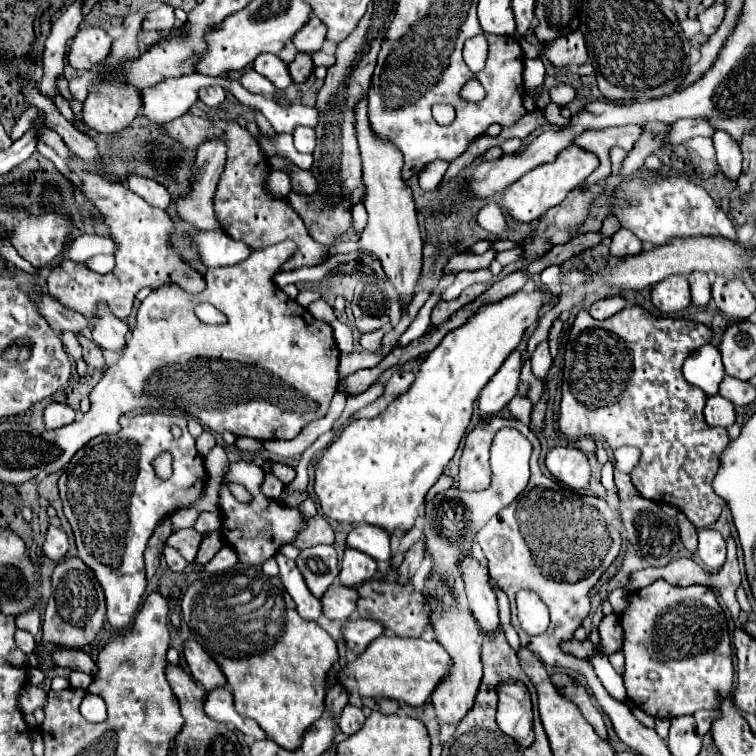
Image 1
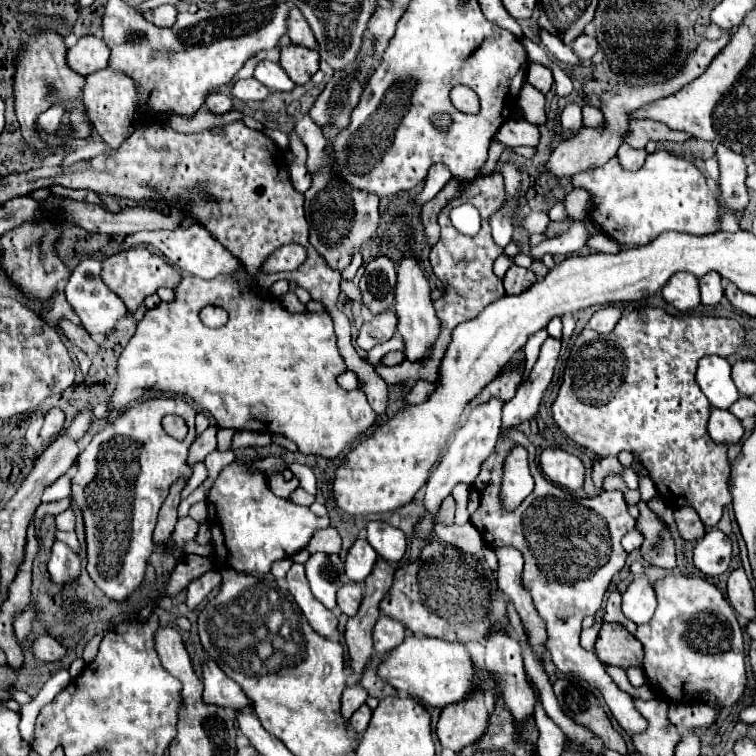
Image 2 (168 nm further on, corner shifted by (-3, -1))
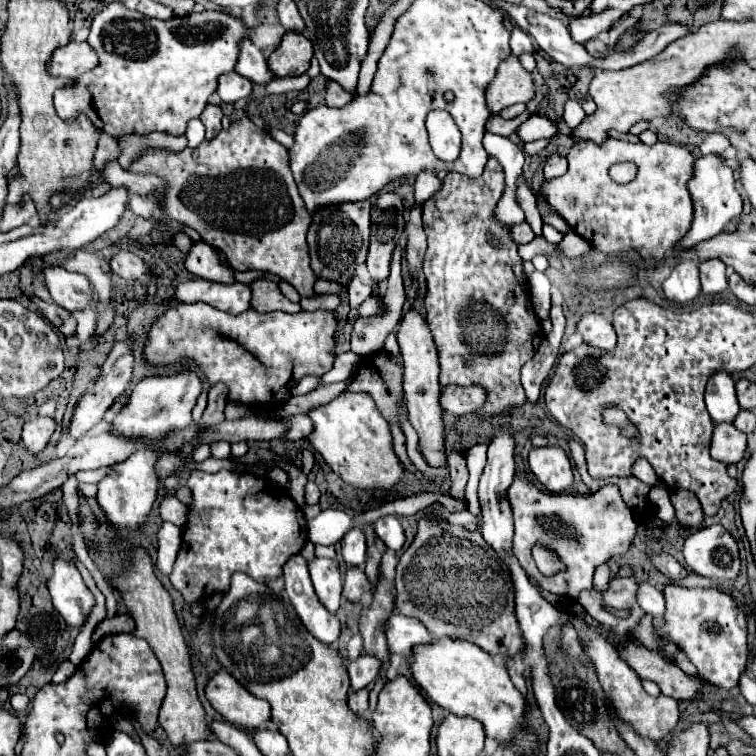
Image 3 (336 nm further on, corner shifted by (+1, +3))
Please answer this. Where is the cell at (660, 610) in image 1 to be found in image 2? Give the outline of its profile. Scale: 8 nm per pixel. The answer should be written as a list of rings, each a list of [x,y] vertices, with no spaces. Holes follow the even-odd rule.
[[[666,575],[654,583],[658,607],[654,617],[638,625],[634,637],[644,647],[642,671],[658,699],[668,703],[734,705],[746,685],[744,641],[734,609],[706,579]]]

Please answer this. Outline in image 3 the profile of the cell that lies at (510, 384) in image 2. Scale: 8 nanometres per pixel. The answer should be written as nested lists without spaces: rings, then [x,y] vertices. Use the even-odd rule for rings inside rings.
[[[448,385],[442,389],[442,397],[440,397],[440,405],[444,411],[452,413],[452,415],[470,415],[474,413],[478,407],[482,407],[486,399],[486,393],[482,387],[456,387],[456,385]]]

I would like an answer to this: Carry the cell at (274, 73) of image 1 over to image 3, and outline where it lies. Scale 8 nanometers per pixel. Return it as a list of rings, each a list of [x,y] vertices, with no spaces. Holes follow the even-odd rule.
[[[250,39],[240,41],[240,57],[236,61],[234,71],[240,73],[242,77],[250,79],[256,85],[264,85],[274,77],[268,69],[268,63],[266,63],[262,51],[256,45],[252,45]]]

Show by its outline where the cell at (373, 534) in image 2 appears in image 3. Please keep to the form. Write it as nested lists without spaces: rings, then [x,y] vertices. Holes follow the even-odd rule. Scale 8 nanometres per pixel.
[[[394,515],[380,517],[374,523],[374,529],[376,529],[378,537],[386,543],[386,547],[390,547],[394,551],[400,551],[402,549],[402,545],[404,545],[404,529],[402,529],[400,521]]]

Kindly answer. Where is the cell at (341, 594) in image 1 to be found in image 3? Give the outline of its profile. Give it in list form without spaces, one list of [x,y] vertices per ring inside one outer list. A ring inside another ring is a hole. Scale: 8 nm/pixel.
[[[348,567],[344,577],[344,597],[350,601],[360,601],[362,593],[370,593],[370,591],[372,591],[372,585],[368,583],[364,569]]]

